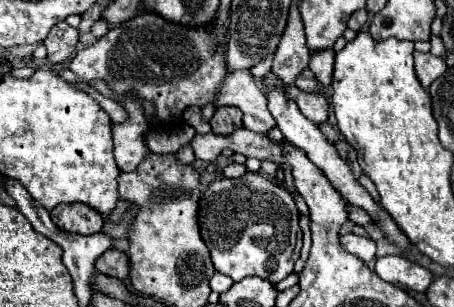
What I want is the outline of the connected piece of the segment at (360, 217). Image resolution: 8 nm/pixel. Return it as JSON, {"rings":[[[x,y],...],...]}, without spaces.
{"rings":[[[348,206],[348,218],[350,218],[354,224],[360,224],[360,226],[370,224],[370,216],[368,216],[366,212],[360,212],[358,206]]]}

